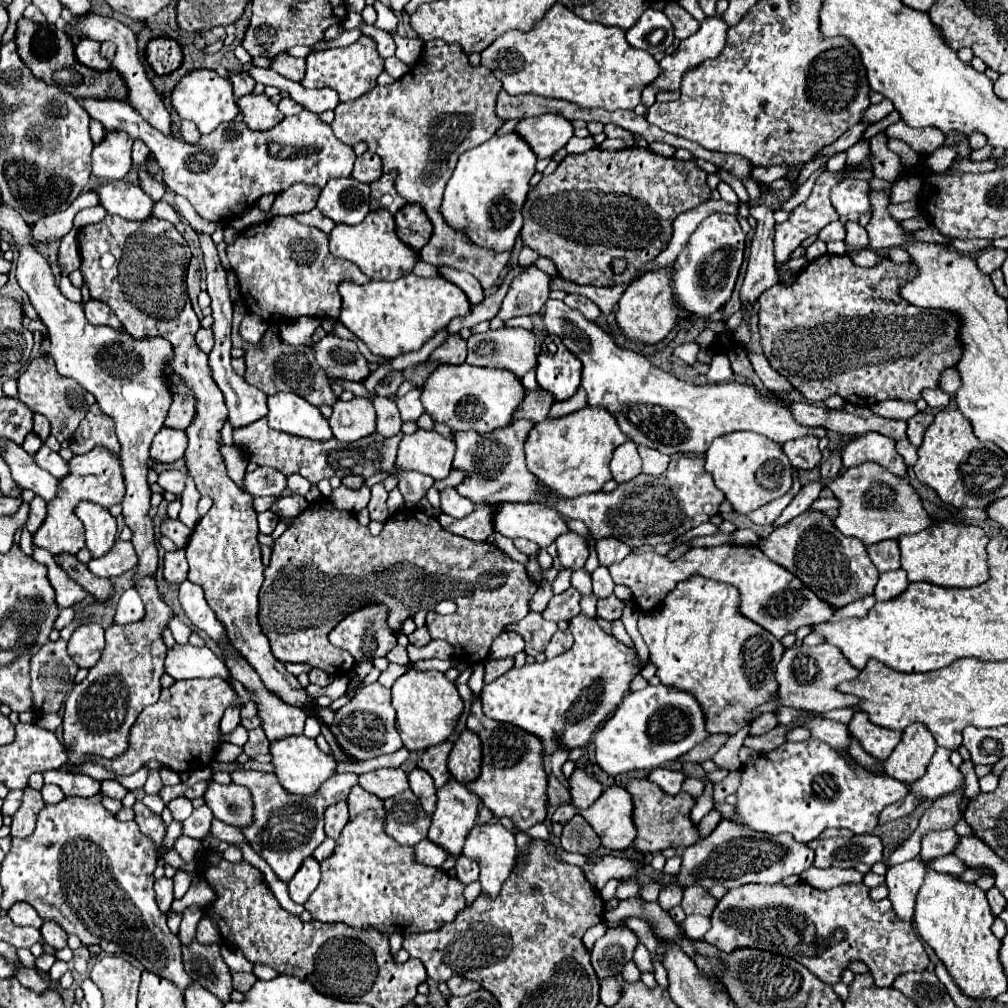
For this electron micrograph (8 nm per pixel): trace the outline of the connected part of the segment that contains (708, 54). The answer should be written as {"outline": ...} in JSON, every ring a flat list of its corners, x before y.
{"outline":[[717,15,717,17,707,17,699,31,693,33,691,37,687,37,685,41,679,43,677,47,677,53,671,53,671,55,665,55,661,61,659,61,659,67,661,67,661,77,657,77,657,81,653,81,649,87,643,89,641,95,641,103,651,107,655,103,655,93,657,93,657,87,679,87,681,85,681,77,685,71,697,67,699,63,703,63,705,59,713,59,713,57,719,57,721,51,725,49,725,41,727,41,727,29,729,25]]}

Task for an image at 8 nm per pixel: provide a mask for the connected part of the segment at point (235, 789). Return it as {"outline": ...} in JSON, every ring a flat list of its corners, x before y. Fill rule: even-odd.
{"outline":[[211,781,205,793,205,803,213,811,215,819,221,819,229,825,237,825,243,829,253,823,251,793,243,785,219,785]]}

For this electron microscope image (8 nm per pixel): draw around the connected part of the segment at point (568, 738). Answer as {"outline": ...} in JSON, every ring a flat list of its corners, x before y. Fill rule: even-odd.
{"outline":[[585,615,575,617,569,629,575,643,567,653,521,669,513,667,481,691,485,715,541,737,545,755,555,751,555,741,569,749,587,745,593,733,615,713,617,705,629,693,633,677,641,673,637,649,605,633,595,619,587,619]]}

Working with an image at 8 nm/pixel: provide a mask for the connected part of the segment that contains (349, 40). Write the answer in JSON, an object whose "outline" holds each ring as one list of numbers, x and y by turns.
{"outline":[[359,28,350,30,344,29,342,34,336,39,329,42,315,44,313,47,313,51,322,51,333,47,345,47,357,41,357,39,361,37,361,35,363,35,363,33]]}

